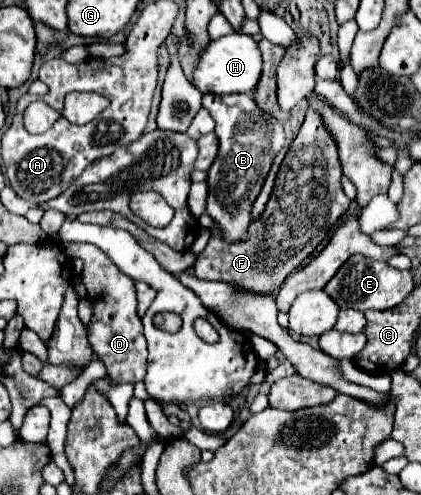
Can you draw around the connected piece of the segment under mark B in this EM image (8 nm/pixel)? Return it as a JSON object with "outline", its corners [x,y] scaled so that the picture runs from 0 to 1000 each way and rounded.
{"outline":[[[487,190],[482,218],[511,242],[511,271],[520,279],[520,311],[492,360],[492,432],[506,440],[511,461],[525,461],[544,485],[582,481],[582,461],[596,448],[596,412],[629,368],[653,311],[677,287],[672,251],[620,226],[596,194],[577,190]]]}

